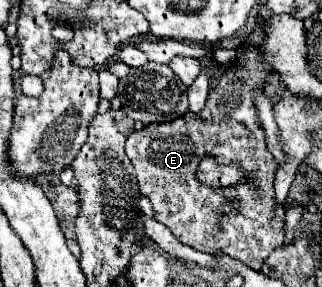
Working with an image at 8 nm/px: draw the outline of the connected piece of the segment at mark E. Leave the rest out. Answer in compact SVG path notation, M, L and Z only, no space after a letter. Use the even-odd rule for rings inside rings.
M238 49L238 53L238 65L226 69L218 87L210 91L200 115L188 113L172 123L152 123L130 133L126 139L126 155L136 169L140 193L152 201L158 223L166 225L184 245L196 251L226 251L254 271L260 271L264 259L284 245L286 209L274 197L274 171L278 163L266 147L266 135L254 107L256 87L264 87L264 79L270 71L264 63L256 63L248 51ZM204 155L214 155L218 163L240 161L252 179L228 189L208 187L200 183L194 173Z

